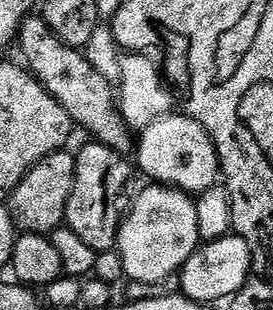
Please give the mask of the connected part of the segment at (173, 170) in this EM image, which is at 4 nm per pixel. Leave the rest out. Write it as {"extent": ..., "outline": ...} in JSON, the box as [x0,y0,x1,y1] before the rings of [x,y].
{"extent":[135,114,221,194],"outline":[[[170,114],[151,122],[151,126],[140,129],[135,144],[135,164],[158,185],[168,185],[188,194],[200,194],[214,187],[221,176],[221,160],[213,140],[199,122],[184,114]]]}

